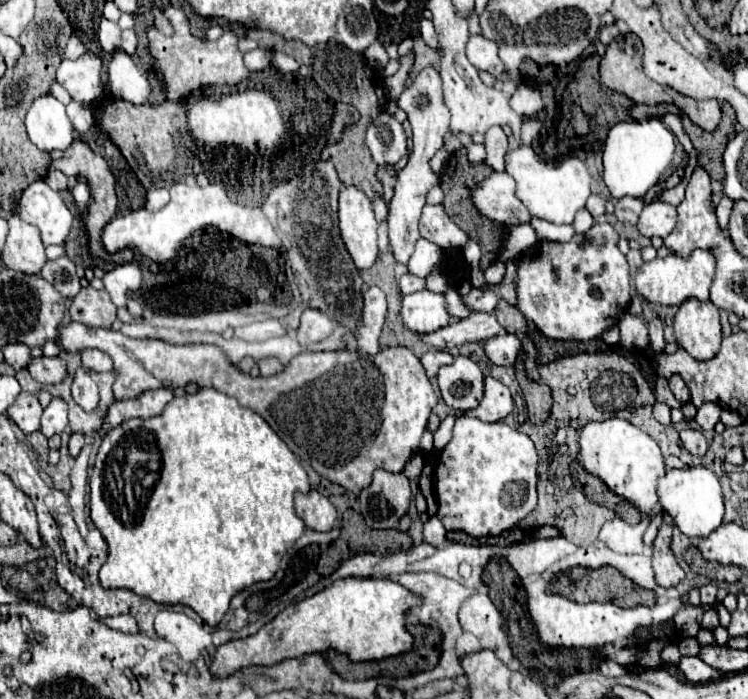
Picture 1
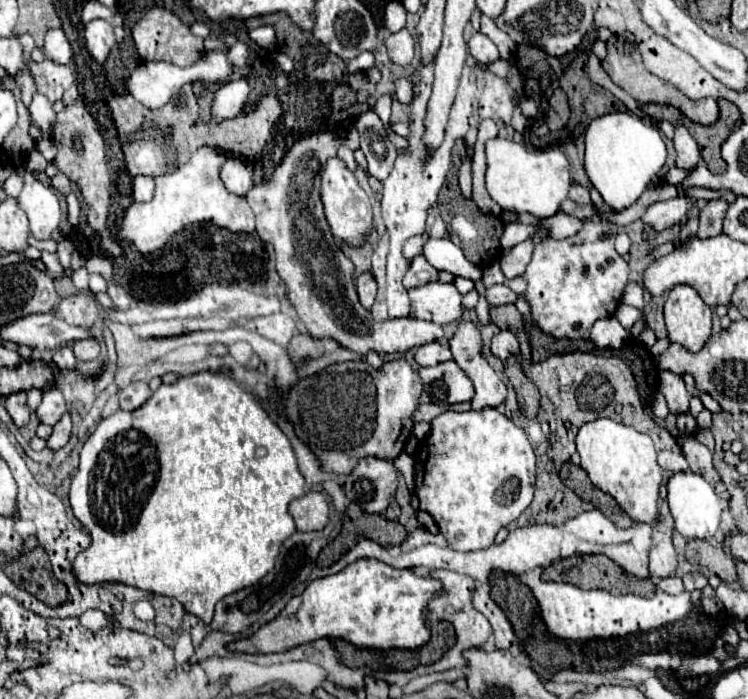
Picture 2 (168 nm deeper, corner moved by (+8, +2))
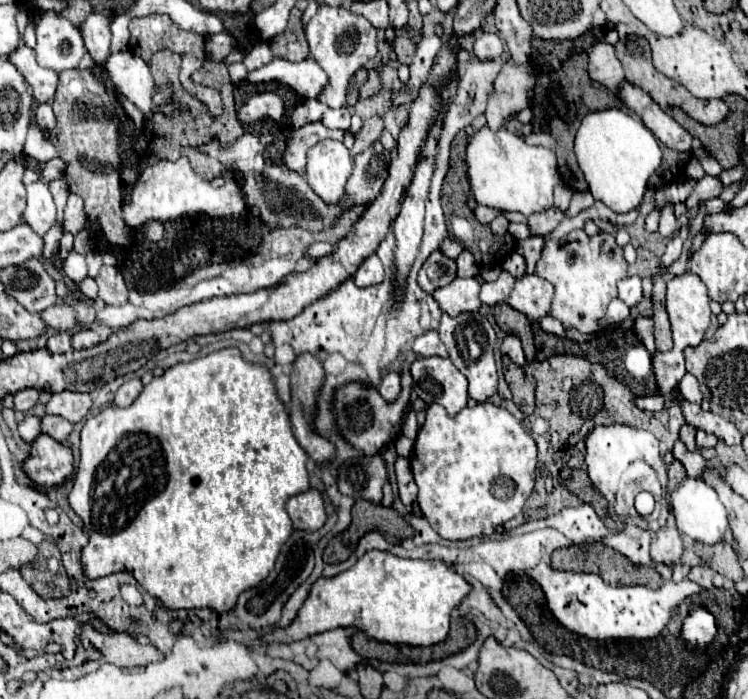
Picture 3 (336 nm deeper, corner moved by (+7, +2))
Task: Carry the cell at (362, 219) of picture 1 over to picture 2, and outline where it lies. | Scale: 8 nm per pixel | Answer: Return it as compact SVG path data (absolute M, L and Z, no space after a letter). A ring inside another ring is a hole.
M329 157L325 161L323 173L321 173L321 203L323 203L325 219L331 227L331 233L347 245L353 245L353 247L363 245L371 229L371 201L367 193L359 187L353 171L349 171L339 157Z

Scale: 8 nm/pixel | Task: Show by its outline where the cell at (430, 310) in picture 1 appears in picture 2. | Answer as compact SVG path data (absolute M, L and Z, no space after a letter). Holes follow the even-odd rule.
M427 283L423 287L409 289L409 295L413 303L411 317L415 319L447 325L457 321L465 311L461 303L463 295L453 283Z

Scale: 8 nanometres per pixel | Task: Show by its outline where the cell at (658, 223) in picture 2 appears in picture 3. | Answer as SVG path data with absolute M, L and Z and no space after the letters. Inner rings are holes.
M706 175L704 179L698 181L698 185L694 187L694 191L692 191L690 197L686 199L686 203L684 203L684 205L686 205L686 211L698 207L700 203L704 203L704 201L708 201L708 199L718 197L720 191L722 191L722 183L720 183L716 177Z

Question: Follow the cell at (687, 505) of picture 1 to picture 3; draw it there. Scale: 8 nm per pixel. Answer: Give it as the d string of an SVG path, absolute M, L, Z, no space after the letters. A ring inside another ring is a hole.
M684 479L678 489L672 491L672 513L676 517L678 523L678 531L692 537L694 541L700 543L718 543L724 535L724 531L728 529L728 519L726 519L726 509L722 505L722 501L718 499L718 493L708 487L702 479Z

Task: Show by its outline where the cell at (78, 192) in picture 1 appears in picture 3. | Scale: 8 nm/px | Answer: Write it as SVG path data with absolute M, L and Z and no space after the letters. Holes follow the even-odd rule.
M70 195L64 209L64 231L76 235L86 227L86 213L82 199L78 195Z

